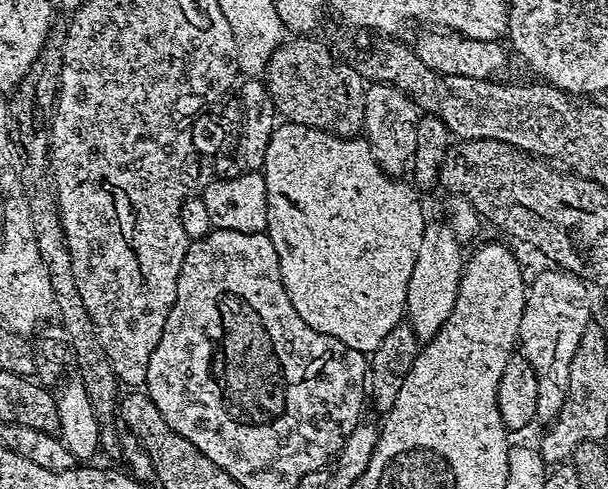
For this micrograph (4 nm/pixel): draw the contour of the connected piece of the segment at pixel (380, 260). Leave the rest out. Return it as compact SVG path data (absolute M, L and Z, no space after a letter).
M282 121L274 129L271 140L267 144L263 173L267 184L267 233L271 244L275 244L275 252L279 252L283 284L287 288L287 296L291 296L291 304L295 304L295 312L299 312L299 316L303 316L303 320L307 320L307 324L311 324L315 332L335 336L335 340L347 344L347 348L355 348L367 356L372 355L373 350L379 348L383 336L387 336L387 332L391 332L391 328L398 326L406 317L408 280L411 279L416 254L419 252L420 242L424 238L427 225L425 210L421 207L421 198L416 194L418 191L408 181L405 183L405 180L398 180L396 177L389 177L385 174L380 164L376 162L368 141L360 137L338 138L335 134L317 130L313 126L286 121Z

